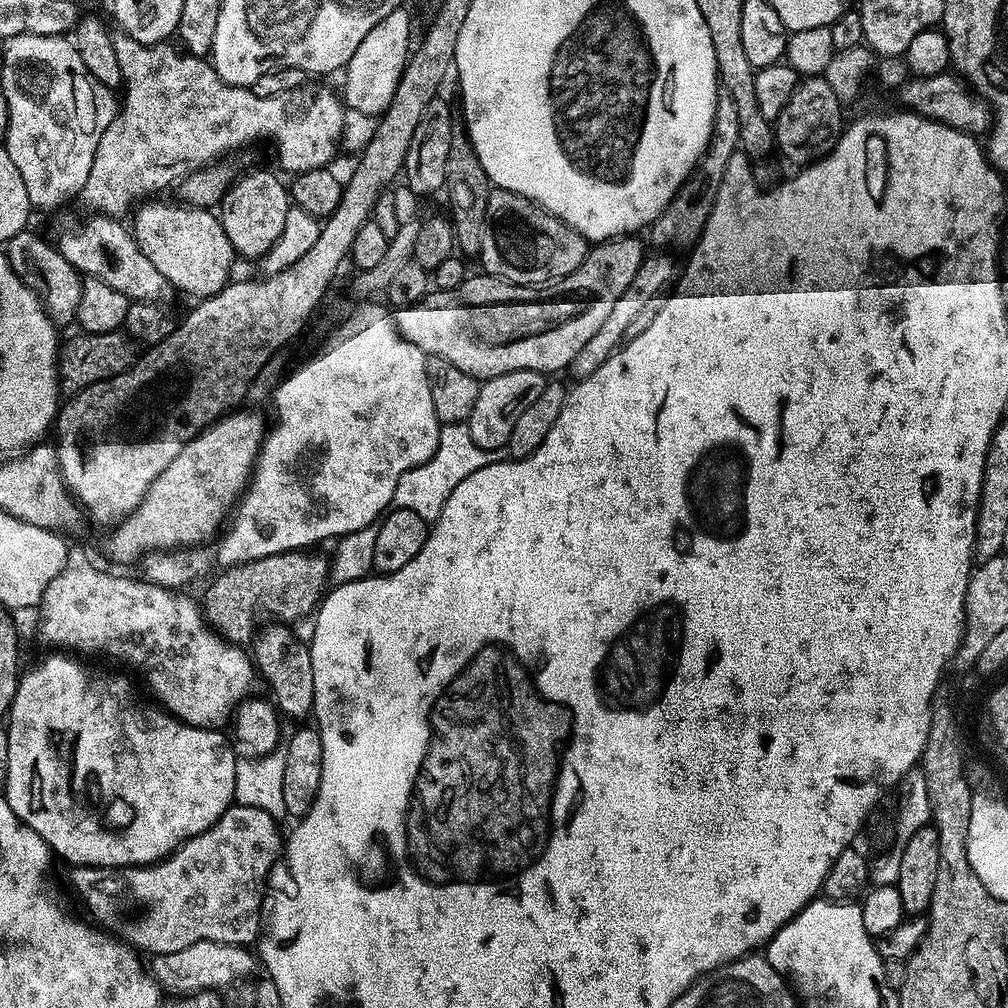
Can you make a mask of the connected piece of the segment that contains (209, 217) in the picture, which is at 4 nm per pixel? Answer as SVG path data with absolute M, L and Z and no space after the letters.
M160 198L141 203L135 209L136 221L130 224L131 231L142 254L154 262L158 274L162 274L173 289L181 288L195 298L213 296L230 283L231 276L228 275L234 261L232 243L226 238L226 230L222 230L220 217L215 211L177 203L163 204Z

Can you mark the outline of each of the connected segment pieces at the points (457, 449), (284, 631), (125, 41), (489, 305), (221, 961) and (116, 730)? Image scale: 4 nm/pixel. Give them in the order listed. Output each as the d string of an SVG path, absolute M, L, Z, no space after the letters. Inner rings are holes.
M467 423L445 424L440 429L438 446L434 454L426 462L406 470L402 478L394 486L394 498L392 508L409 508L414 510L424 520L435 522L442 514L442 506L446 506L446 498L454 494L454 486L462 482L462 478L470 478L474 470L482 470L482 466L490 463L489 449L480 448L470 438L470 430Z
M268 622L254 637L250 652L254 657L257 673L268 683L271 699L279 713L296 722L304 722L312 716L314 706L314 666L310 658L310 647L291 632L284 622ZM253 647L253 648L252 648Z
M123 34L113 35L112 42L128 97L106 126L106 134L98 138L90 178L78 194L93 213L124 218L137 202L255 140L272 139L281 166L291 174L333 163L346 113L337 93L316 92L301 112L291 112L284 96L258 98L251 87L227 84L205 57L175 52L171 43L143 44Z
M629 234L615 240L606 240L589 247L588 255L585 256L579 266L566 277L567 282L556 282L551 286L509 284L506 280L501 280L487 274L479 274L480 276L475 276L475 274L469 275L457 288L451 288L445 292L432 290L429 291L428 295L425 296L419 304L408 304L404 308L396 308L394 312L396 328L402 334L402 338L406 338L406 342L414 342L414 346L418 346L428 356L446 358L446 362L454 362L454 366L458 366L458 370L466 370L466 374L476 377L476 379L481 382L494 378L495 376L501 376L502 374L510 374L514 370L530 370L531 372L543 372L545 374L560 372L563 368L565 371L565 369L571 365L574 354L578 354L578 350L582 350L582 346L586 346L586 342L590 342L590 338L594 338L594 334L598 334L598 329L602 326L602 322L606 322L610 310L614 310L614 302L618 302L618 298L624 293L626 286L630 286L630 282L634 278L638 266L643 262L646 249L635 239L637 239L635 235Z
M213 940L194 942L194 946L186 946L186 950L162 952L153 955L151 960L152 976L161 989L168 994L224 990L227 984L248 977L255 968L258 968L255 953L245 945L214 942Z
M60 650L51 654L53 656L42 657L28 673L25 671L19 677L16 693L6 717L10 762L8 778L2 792L8 797L10 810L18 814L21 822L38 833L59 859L61 856L62 859L69 860L69 865L85 868L135 868L142 864L155 864L157 860L163 860L170 855L185 840L194 838L214 826L214 822L218 822L218 818L234 800L238 756L230 740L228 745L227 738L215 727L195 728L192 724L183 724L171 712L155 703L144 705L143 698L136 696L131 682L116 672L110 673L109 676L103 676L100 672L88 672L82 661L75 660L80 659L75 655L65 654Z

